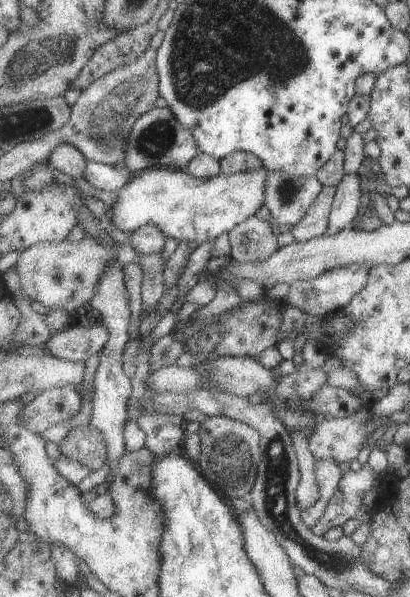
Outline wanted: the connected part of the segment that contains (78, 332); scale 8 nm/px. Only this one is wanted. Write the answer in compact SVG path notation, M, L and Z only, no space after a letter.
M73 325L63 331L54 333L44 342L48 355L64 358L68 361L86 361L90 355L100 355L110 332L106 325Z

